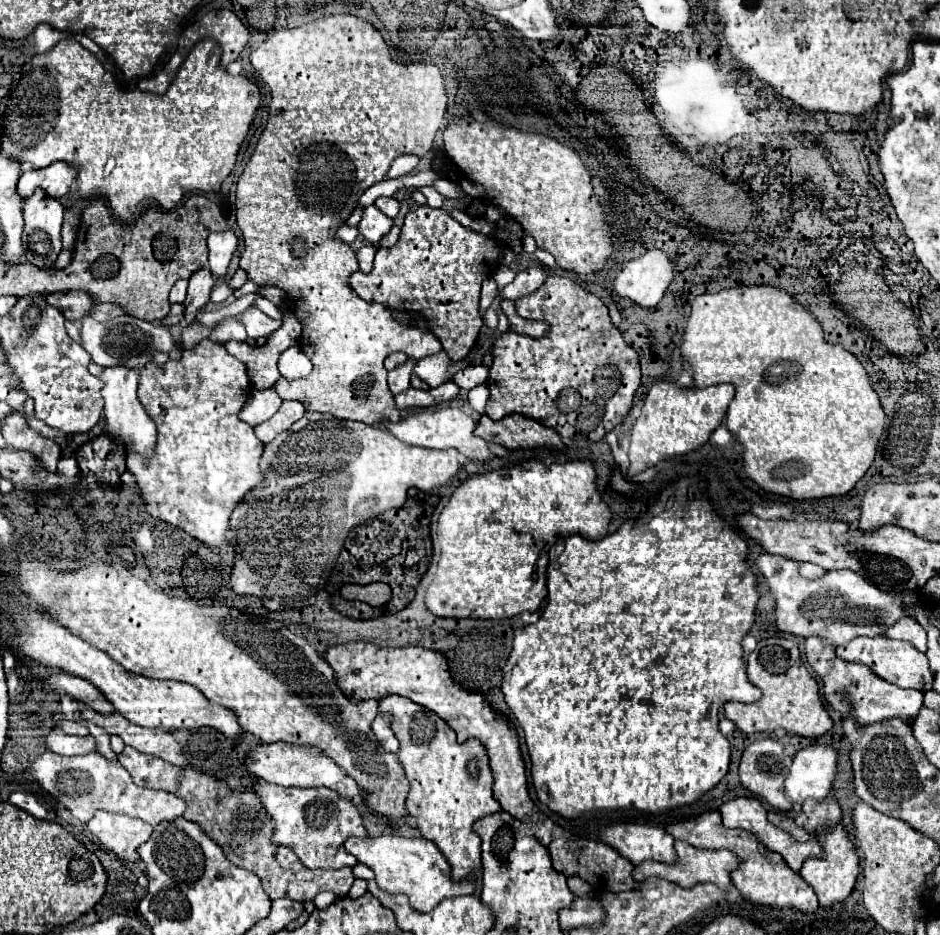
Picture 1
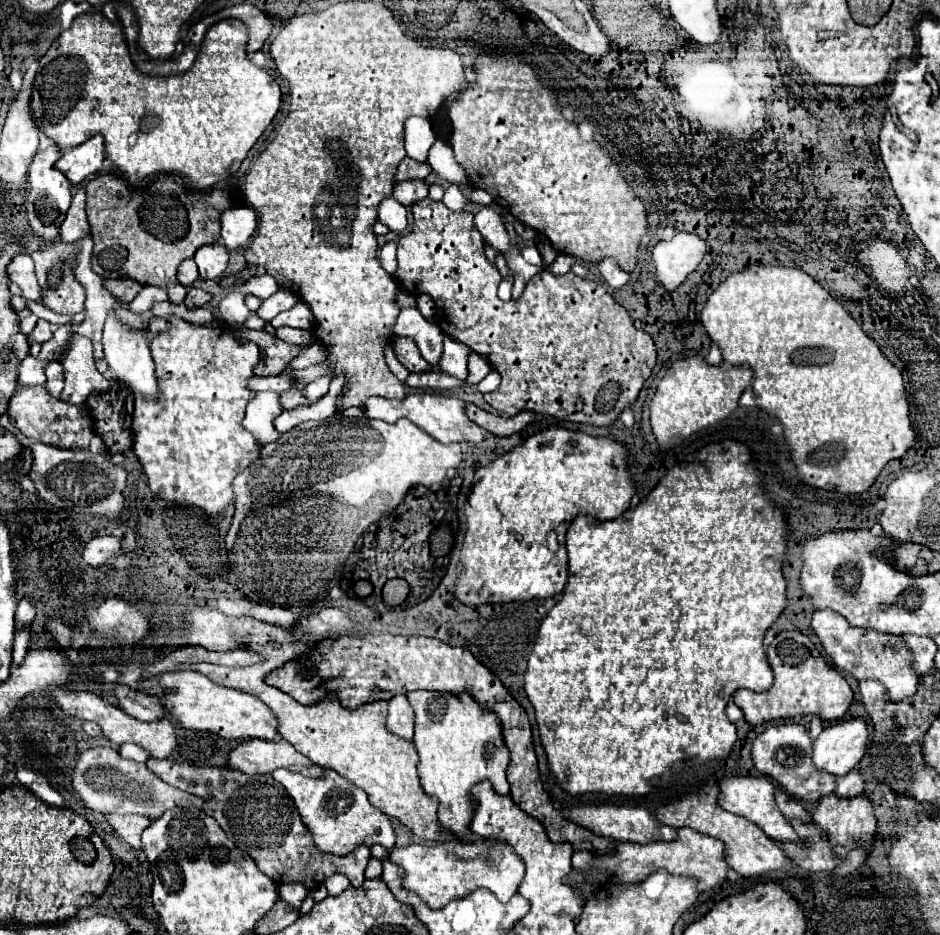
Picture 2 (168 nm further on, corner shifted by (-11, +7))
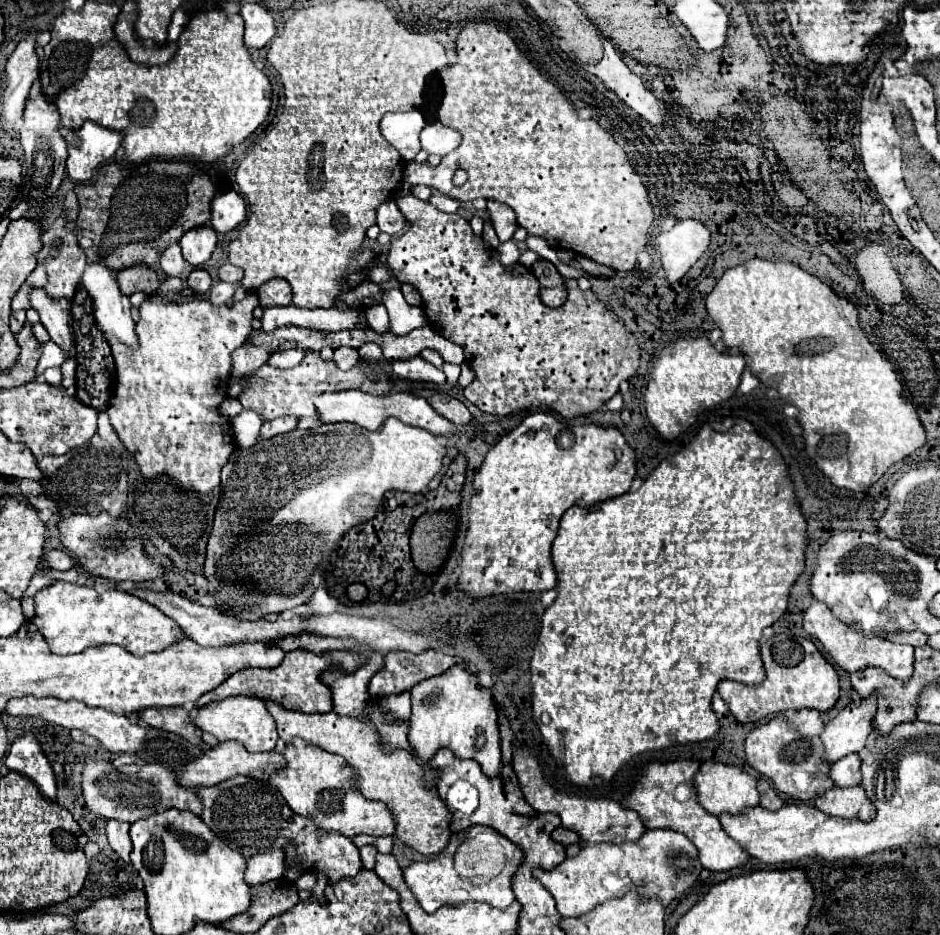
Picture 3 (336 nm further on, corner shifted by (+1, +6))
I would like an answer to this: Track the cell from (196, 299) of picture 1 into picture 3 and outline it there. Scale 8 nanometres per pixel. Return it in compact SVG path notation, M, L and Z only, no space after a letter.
M199 227L187 231L181 241L183 259L193 267L203 267L217 247L217 233L213 227Z

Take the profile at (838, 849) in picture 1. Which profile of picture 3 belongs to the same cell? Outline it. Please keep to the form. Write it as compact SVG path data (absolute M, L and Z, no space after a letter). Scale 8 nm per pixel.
M861 785L847 787L847 789L835 787L835 789L827 791L823 797L815 797L815 807L833 817L859 819L859 821L871 821L873 813L875 813L875 809Z

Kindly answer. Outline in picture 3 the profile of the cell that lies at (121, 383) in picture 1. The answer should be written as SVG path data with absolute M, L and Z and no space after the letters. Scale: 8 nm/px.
M103 263L87 265L81 283L83 283L83 287L87 289L87 293L89 293L91 301L93 301L93 317L95 317L97 329L99 329L107 339L109 339L109 337L115 337L119 343L127 345L129 349L137 349L135 321L131 319L131 303L129 303L129 297L119 291L119 285L117 285L117 281L115 281L115 271L111 271L111 269L105 267Z

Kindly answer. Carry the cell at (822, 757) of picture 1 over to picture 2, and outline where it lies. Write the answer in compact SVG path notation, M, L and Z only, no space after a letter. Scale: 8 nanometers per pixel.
M851 718L825 728L813 742L813 764L833 776L853 770L867 748L867 724L863 718Z

